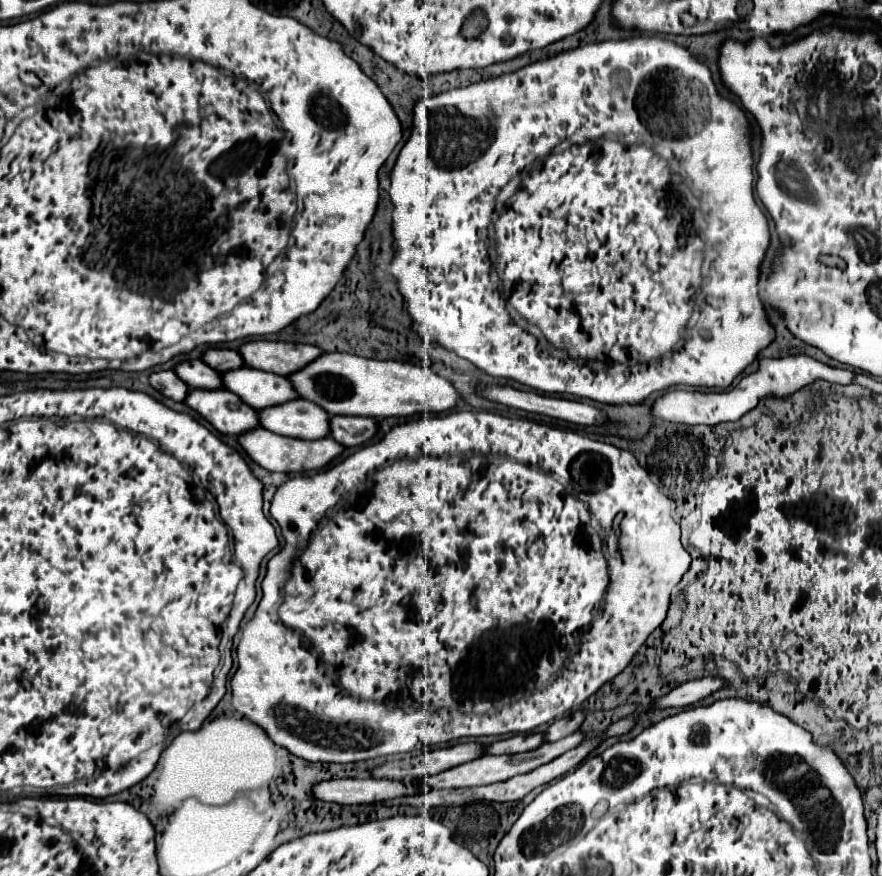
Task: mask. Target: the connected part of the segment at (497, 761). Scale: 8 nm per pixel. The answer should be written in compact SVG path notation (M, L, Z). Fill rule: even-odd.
M575 731L571 733L569 737L561 739L561 741L553 741L553 745L549 743L543 743L541 747L533 749L533 751L525 751L525 753L513 753L513 755L483 755L475 761L469 761L469 763L463 763L463 765L457 765L453 769L447 769L443 773L437 773L429 779L425 779L433 789L453 789L453 787L479 787L479 785L491 785L491 783L497 783L497 781L507 781L515 775L521 775L521 773L529 773L533 769L537 769L539 765L543 763L549 763L553 761L555 757L563 755L565 751L577 747L583 739L585 739L585 731Z

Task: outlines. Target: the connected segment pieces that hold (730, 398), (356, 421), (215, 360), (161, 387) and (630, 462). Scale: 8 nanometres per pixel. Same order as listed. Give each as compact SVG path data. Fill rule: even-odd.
M791 355L791 357L781 357L781 359L763 359L759 365L759 371L743 377L737 387L721 393L699 393L699 391L667 391L663 397L659 397L653 405L653 415L673 421L673 423L683 423L683 425L719 425L725 421L737 421L745 413L757 407L757 401L775 397L775 399L787 399L795 391L803 389L805 385L811 385L817 379L825 379L829 383L837 385L849 385L857 381L857 375L849 369L835 369L829 367L821 361L815 361L813 357L807 355Z
M331 417L331 435L345 447L357 447L373 439L377 433L377 419L371 417Z
M209 349L205 351L203 361L219 373L227 373L245 365L239 351L231 351L231 349Z
M173 371L153 373L151 375L151 385L173 401L183 401L189 393L189 385L185 385Z
M457 411L445 417L425 417L419 421L397 425L379 443L361 447L335 467L321 471L313 477L293 477L287 483L283 483L273 497L271 515L281 527L285 547L283 551L279 551L279 555L271 559L269 571L261 583L263 597L259 601L257 613L241 633L237 649L239 667L231 679L233 707L249 721L261 725L261 729L265 729L273 743L285 747L287 751L305 761L355 763L361 759L373 759L391 753L409 753L415 749L423 751L425 747L461 737L505 735L515 731L527 733L543 723L565 717L565 713L581 705L605 681L613 679L631 663L633 655L645 643L649 633L663 623L669 609L671 591L681 581L691 561L689 553L681 545L681 529L671 519L671 499L659 493L659 489L649 479L647 471L639 467L633 453L592 439L581 431L539 425L527 419L509 419L489 411ZM591 501L593 517L601 519L601 525L613 525L613 519L619 513L623 513L619 525L621 577L617 577L617 581L609 577L607 561L603 557L601 547L593 547L587 535L589 511L585 503L589 505ZM513 637L517 637L517 659L501 659L499 663L499 649L509 647L509 643L513 643ZM417 675L421 675L421 695L429 693L429 701L435 703L423 703L425 699L417 703L415 695L419 693L413 685ZM375 703L387 703L397 707L405 705L405 709L423 709L423 705L431 705L431 709L435 709L439 715L427 713L427 719L407 723L407 727L405 723L403 727L391 727L389 711L375 711ZM469 717L497 717L497 725L489 721L489 725L485 725L485 733L469 733Z

